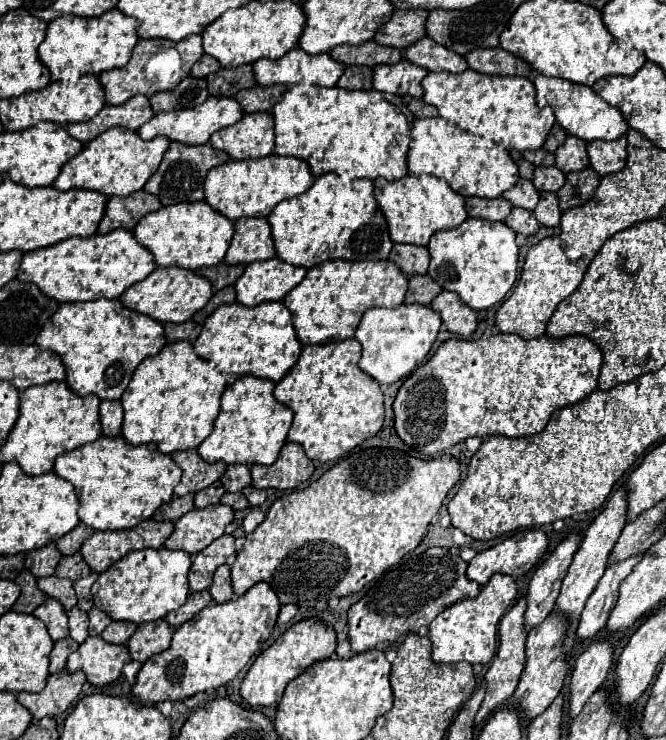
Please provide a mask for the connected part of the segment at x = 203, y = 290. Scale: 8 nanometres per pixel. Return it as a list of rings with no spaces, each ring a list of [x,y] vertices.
[[[155,268],[145,280],[131,286],[119,300],[125,308],[145,314],[161,324],[183,324],[209,302],[211,294],[209,280],[197,276],[195,272],[185,272],[185,268]]]

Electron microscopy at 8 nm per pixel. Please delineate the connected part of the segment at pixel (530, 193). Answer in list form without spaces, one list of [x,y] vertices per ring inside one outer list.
[[[519,180],[513,188],[503,192],[501,196],[505,200],[509,200],[513,206],[525,208],[525,210],[535,210],[535,206],[539,202],[539,192],[533,188],[531,180]]]

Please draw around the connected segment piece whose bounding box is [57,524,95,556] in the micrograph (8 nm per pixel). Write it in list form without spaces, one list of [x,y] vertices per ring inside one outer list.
[[[79,524],[79,526],[73,528],[69,534],[65,534],[61,540],[57,540],[59,552],[61,552],[63,556],[75,554],[75,552],[81,548],[81,544],[83,544],[93,532],[95,532],[93,528],[89,528],[89,526],[85,526],[85,524]]]

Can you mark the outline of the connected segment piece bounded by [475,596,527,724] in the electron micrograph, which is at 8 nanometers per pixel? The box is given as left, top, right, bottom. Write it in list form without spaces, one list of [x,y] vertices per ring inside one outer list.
[[[521,596],[513,606],[511,610],[503,616],[501,620],[501,626],[499,626],[499,650],[493,658],[493,664],[491,668],[487,670],[487,694],[485,694],[485,700],[475,716],[475,724],[481,724],[483,720],[487,720],[489,714],[493,714],[499,706],[507,704],[509,698],[513,696],[517,684],[519,684],[519,678],[521,678],[521,672],[525,668],[525,640],[527,640],[527,632],[525,632],[525,608],[527,608],[527,596]]]

